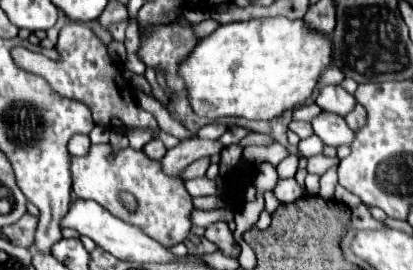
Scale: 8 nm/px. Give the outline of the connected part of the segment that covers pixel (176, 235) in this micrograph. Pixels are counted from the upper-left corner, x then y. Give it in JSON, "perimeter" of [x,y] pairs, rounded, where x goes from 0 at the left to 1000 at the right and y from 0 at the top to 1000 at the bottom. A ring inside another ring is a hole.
{"perimeter":[[[223,533],[208,578],[174,578],[174,696],[184,726],[237,748],[247,770],[271,785],[271,800],[339,837],[358,874],[407,919],[446,896],[465,844],[460,793],[470,778],[465,726],[455,719],[446,667],[402,652],[397,630],[387,630],[387,600],[349,578],[344,556],[324,556],[310,541],[281,570],[276,600],[262,593],[266,563],[266,533]],[[295,711],[315,711],[329,733],[329,770],[320,785],[291,748]]]}

